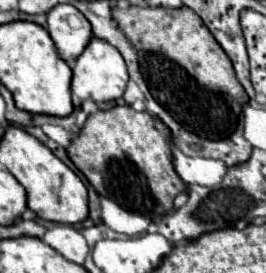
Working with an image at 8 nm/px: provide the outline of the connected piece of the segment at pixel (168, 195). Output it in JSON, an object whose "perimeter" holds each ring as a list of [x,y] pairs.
{"perimeter":[[[117,105],[89,115],[67,153],[101,197],[119,203],[127,211],[149,217],[153,223],[171,213],[175,209],[173,199],[187,191],[187,185],[173,169],[171,131],[157,117],[147,111],[139,113],[129,105]]]}

